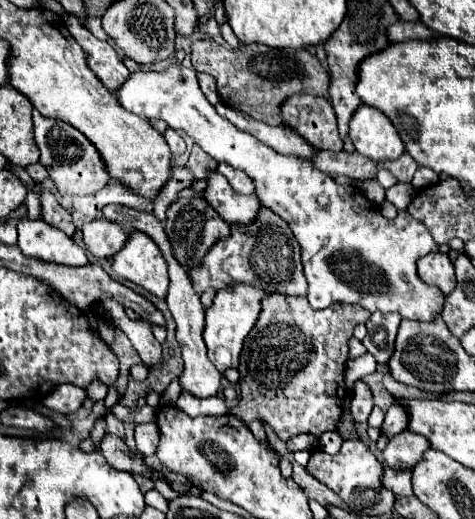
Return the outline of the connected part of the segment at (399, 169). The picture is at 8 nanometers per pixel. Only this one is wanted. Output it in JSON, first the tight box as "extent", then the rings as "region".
{"extent":[384,153,418,181],"region":[[[404,153],[402,157],[398,157],[398,161],[390,161],[390,165],[384,165],[384,169],[388,169],[398,181],[412,181],[418,163],[408,153]]]}

